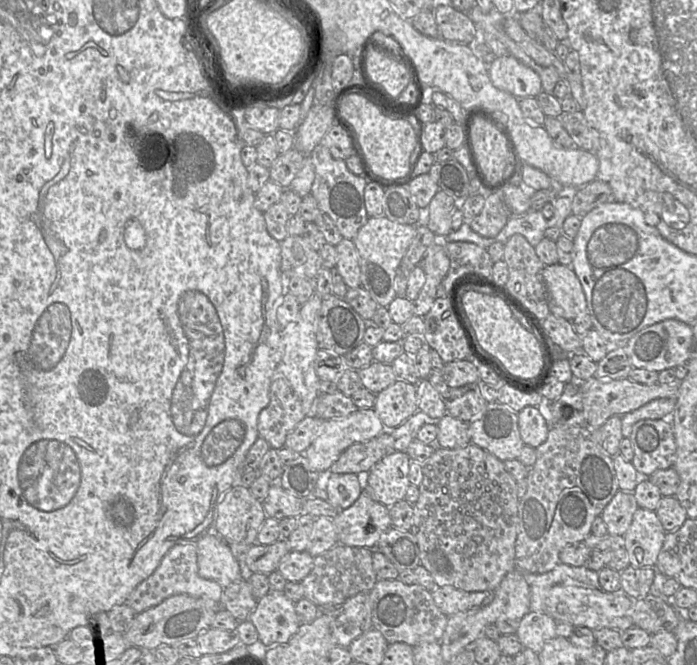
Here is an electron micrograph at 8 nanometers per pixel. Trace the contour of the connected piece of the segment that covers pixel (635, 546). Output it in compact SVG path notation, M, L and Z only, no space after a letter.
M638 508L624 534L624 548L634 568L655 567L666 531L655 511Z

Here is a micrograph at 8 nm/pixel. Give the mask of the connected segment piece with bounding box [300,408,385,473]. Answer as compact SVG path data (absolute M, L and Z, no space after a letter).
M373 408L357 409L353 413L328 420L323 420L319 428L319 433L314 438L311 445L303 452L311 467L320 473L330 473L329 469L340 455L351 445L366 442L377 437L385 430L379 416Z

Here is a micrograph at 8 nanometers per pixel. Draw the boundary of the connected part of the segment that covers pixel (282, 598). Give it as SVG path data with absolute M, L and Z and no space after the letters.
M271 591L257 601L249 616L259 641L266 647L286 643L302 624L295 611L295 603L283 592Z

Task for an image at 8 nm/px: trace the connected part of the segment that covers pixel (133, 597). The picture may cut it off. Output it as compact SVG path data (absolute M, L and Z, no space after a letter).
M197 541L182 542L169 550L154 573L131 592L126 603L138 614L158 605L170 596L186 594L207 599L220 606L223 590L224 588L218 582L200 576Z

